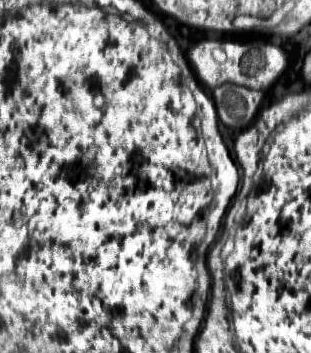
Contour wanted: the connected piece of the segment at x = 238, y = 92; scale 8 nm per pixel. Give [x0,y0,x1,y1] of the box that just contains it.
[212,84,264,130]

